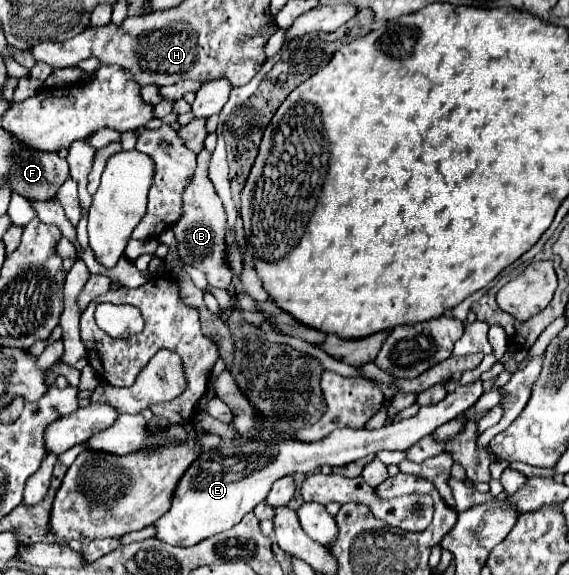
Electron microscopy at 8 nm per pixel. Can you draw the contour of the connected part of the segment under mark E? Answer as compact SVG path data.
M476 379L470 385L460 385L456 391L448 393L446 399L442 399L440 403L420 407L418 415L402 419L400 423L384 425L374 431L338 429L332 431L332 435L328 435L326 439L314 443L302 443L292 439L280 443L246 441L228 447L220 445L218 449L208 449L190 465L190 469L182 477L182 483L178 483L178 491L174 493L174 503L170 511L156 523L156 537L170 545L180 545L180 547L196 545L202 539L240 523L240 519L246 513L250 513L258 503L266 499L276 479L294 473L312 473L322 465L330 467L348 465L366 455L376 455L382 449L406 451L422 437L430 435L436 427L472 407L480 395L482 395L482 379Z

